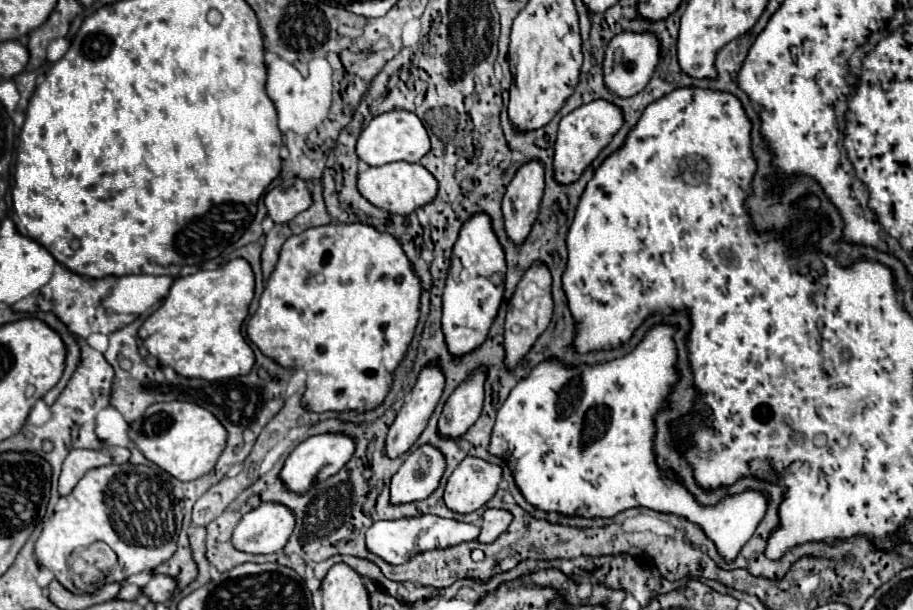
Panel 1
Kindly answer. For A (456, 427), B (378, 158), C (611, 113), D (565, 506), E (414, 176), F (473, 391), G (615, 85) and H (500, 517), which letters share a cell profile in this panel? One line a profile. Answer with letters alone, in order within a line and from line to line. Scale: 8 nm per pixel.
A F
B
C
D
E
G
H

